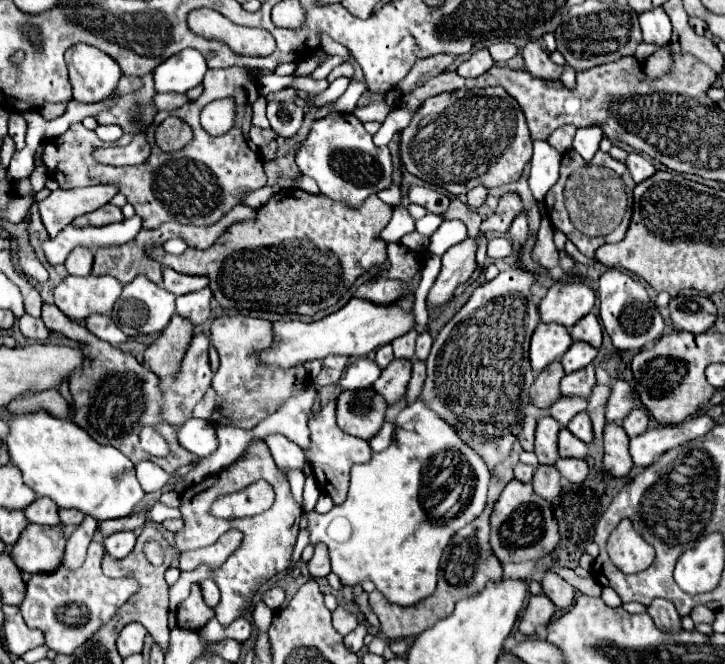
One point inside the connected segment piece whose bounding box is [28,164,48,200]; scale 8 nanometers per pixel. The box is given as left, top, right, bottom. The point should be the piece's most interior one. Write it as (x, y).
(39, 176)

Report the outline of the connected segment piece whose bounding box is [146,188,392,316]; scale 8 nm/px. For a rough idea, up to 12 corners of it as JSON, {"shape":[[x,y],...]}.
{"shape":[[298,188],[146,256],[224,308],[314,316],[386,262],[392,206]]}

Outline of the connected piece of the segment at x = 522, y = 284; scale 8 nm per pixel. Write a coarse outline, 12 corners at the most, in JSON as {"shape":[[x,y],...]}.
{"shape":[[514,262],[438,332],[422,402],[510,454],[534,382],[536,274]]}

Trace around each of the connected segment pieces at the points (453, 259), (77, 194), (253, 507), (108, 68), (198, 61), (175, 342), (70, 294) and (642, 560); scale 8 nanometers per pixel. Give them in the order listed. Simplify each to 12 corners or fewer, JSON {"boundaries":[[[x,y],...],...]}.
{"boundaries":[[[478,238],[444,252],[442,272],[428,294],[428,306],[448,302],[476,270]],[[116,184],[50,192],[38,202],[50,238],[118,194]],[[259,480],[212,504],[216,518],[254,516],[272,506],[274,490]],[[66,50],[74,100],[100,102],[120,80],[102,50]],[[182,50],[154,70],[156,92],[188,92],[208,66]],[[174,314],[146,348],[144,362],[174,380],[194,324]],[[68,276],[54,304],[72,320],[108,314],[122,284]],[[620,520],[606,540],[624,572],[648,568],[654,548]]]}

